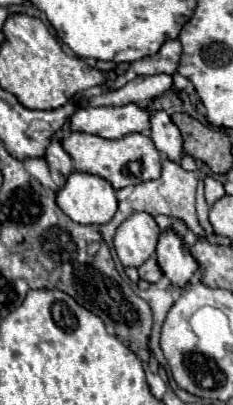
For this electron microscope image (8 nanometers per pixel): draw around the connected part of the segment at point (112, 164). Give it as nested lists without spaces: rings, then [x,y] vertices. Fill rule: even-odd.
[[[70,133],[70,137],[64,139],[62,145],[68,151],[68,155],[72,157],[76,171],[98,175],[98,177],[106,179],[114,189],[138,185],[138,183],[160,177],[158,149],[154,149],[154,143],[144,133],[130,133],[116,141],[110,141],[110,139],[104,139],[98,135],[90,135],[90,133]]]

